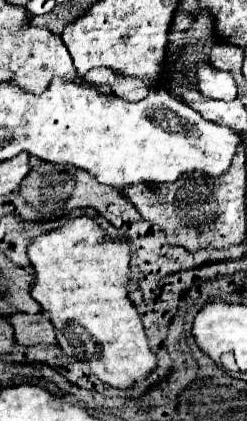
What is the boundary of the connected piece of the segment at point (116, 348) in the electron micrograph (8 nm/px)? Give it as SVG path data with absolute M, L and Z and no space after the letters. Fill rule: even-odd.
M77 217L63 227L43 233L27 249L35 267L31 297L49 315L57 329L59 347L79 361L103 383L117 389L139 387L157 367L141 315L129 299L131 255L121 239L109 241L89 217Z

